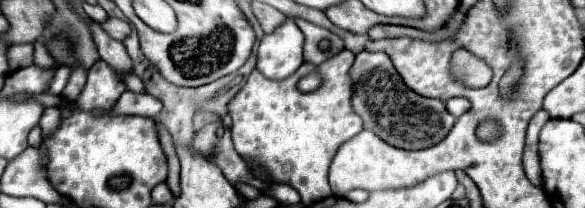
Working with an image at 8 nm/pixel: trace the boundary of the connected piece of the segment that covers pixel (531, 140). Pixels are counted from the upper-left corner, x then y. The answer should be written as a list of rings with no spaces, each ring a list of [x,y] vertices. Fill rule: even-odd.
[[[539,110],[530,120],[526,132],[526,142],[522,162],[527,178],[529,178],[531,183],[535,186],[543,185],[540,159],[538,155],[538,143],[540,131],[547,120],[549,120],[548,112]]]

